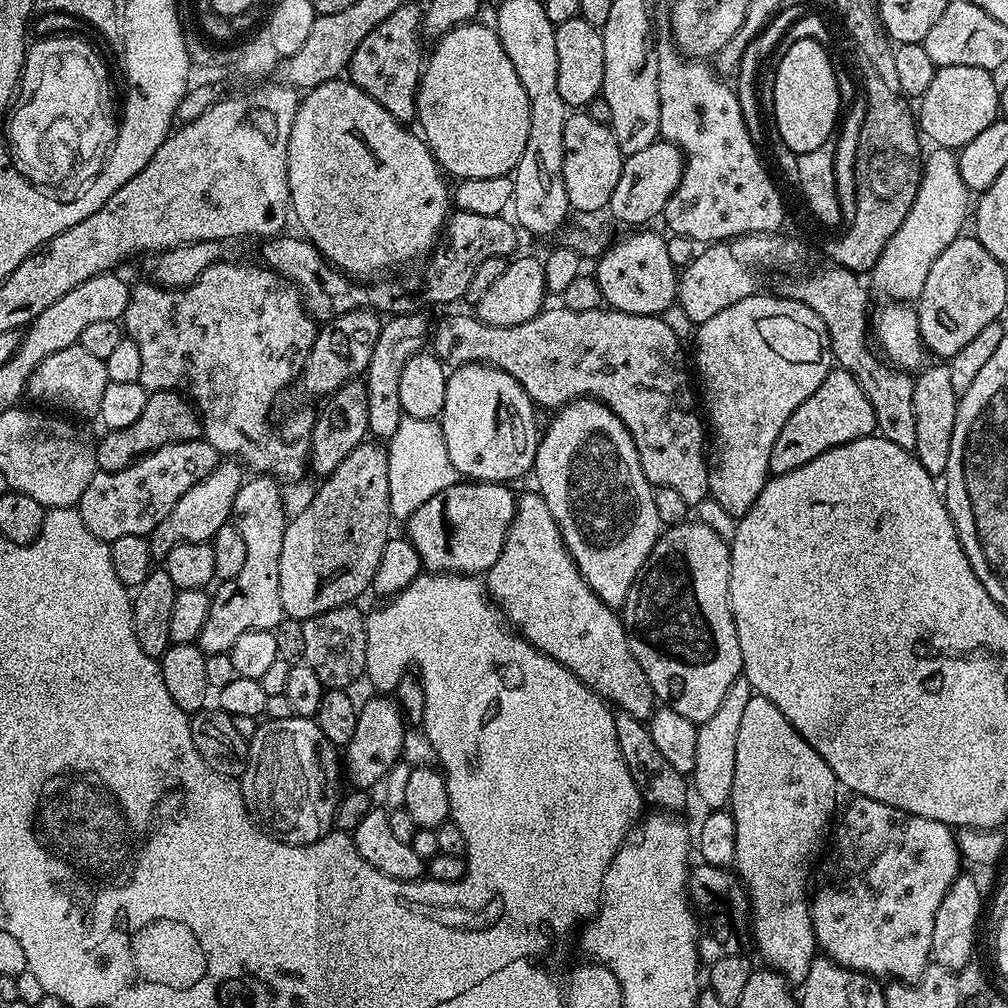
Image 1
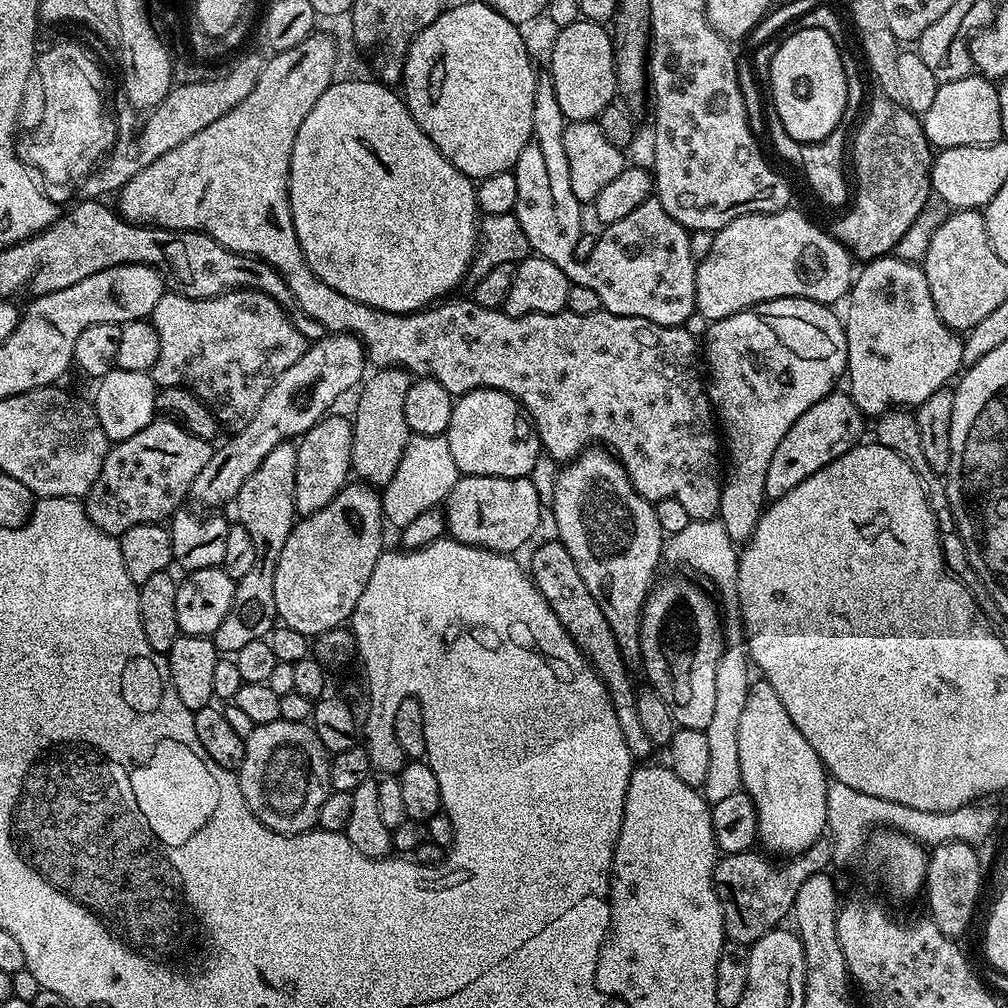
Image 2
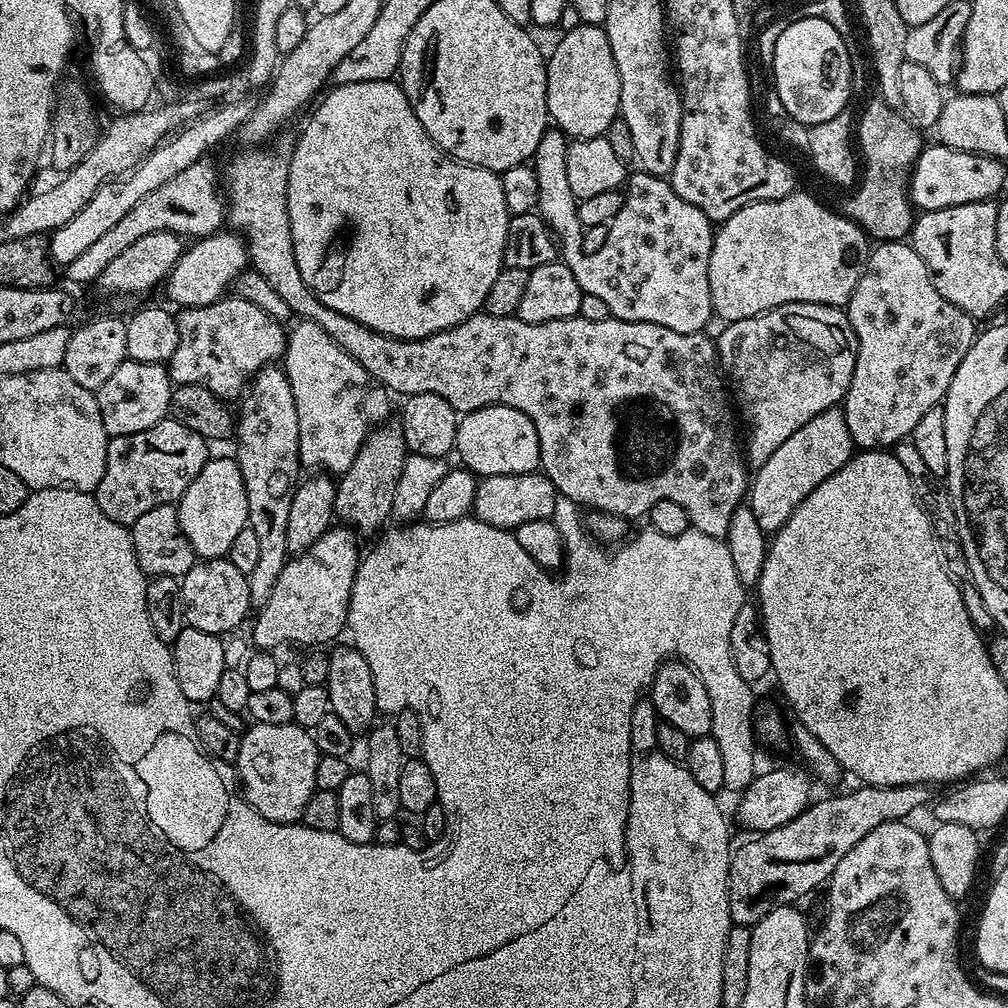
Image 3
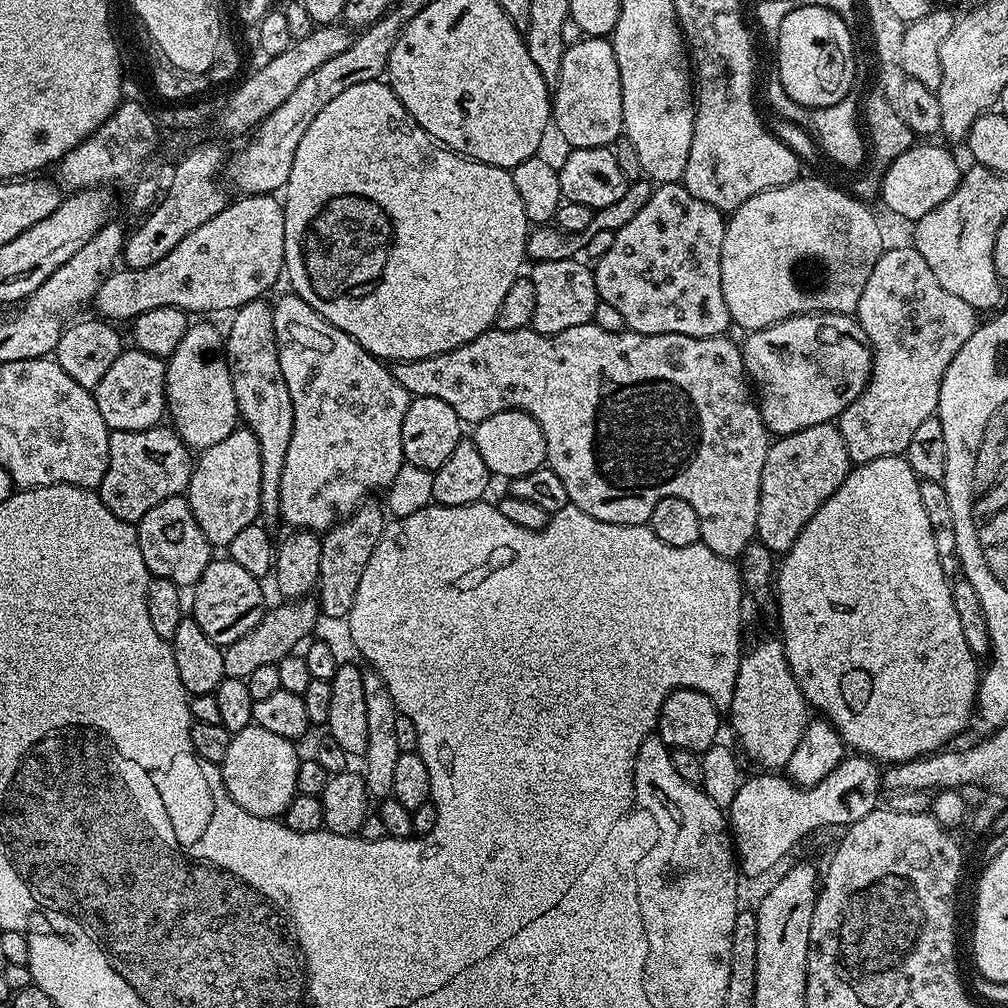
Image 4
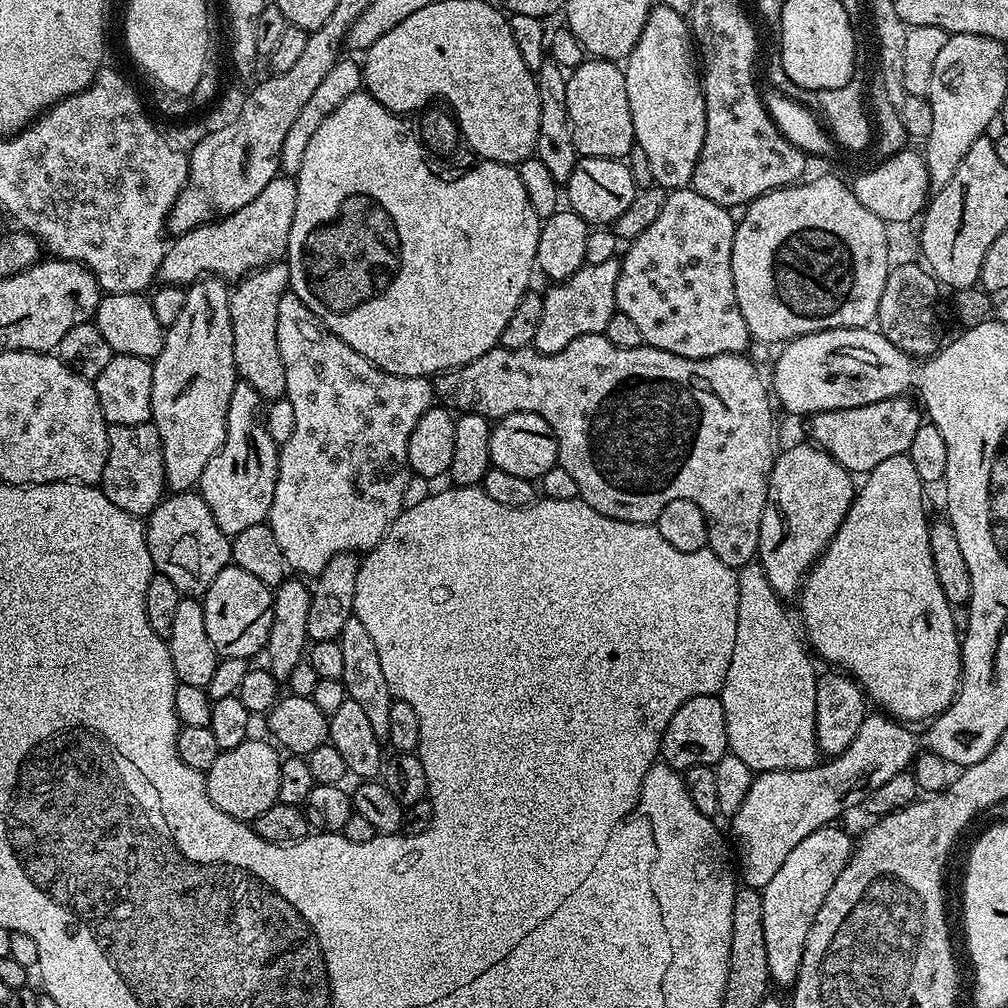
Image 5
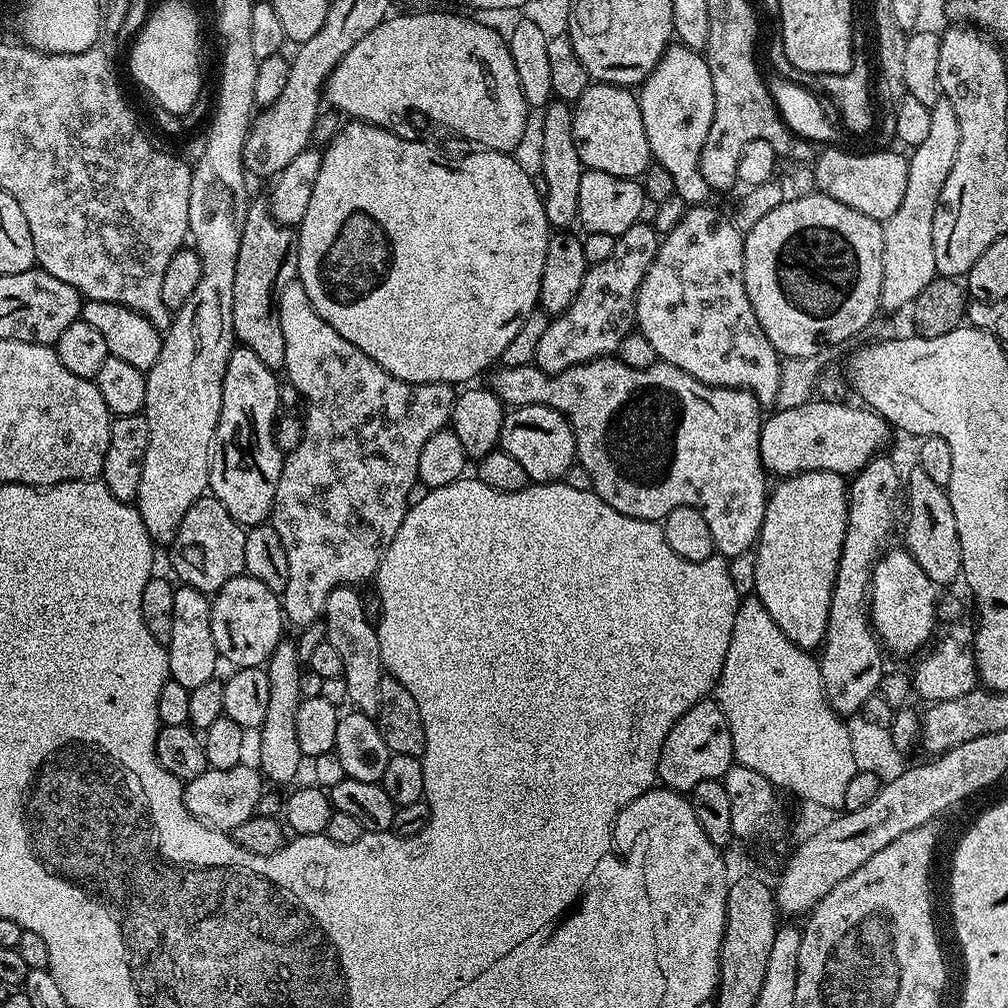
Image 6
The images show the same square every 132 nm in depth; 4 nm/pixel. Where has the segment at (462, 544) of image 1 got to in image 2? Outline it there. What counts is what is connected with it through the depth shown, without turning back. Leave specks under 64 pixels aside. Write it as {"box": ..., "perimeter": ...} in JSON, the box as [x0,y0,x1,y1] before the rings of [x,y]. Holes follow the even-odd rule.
{"box":[442,475,540,554],"perimeter":[[[461,475],[457,484],[450,490],[447,499],[442,504],[446,532],[451,539],[460,540],[464,544],[473,544],[479,548],[488,548],[491,552],[502,552],[505,554],[516,554],[516,551],[535,534],[540,528],[540,492],[536,489],[535,479],[526,476],[515,476],[506,478],[505,476],[466,476]]]}

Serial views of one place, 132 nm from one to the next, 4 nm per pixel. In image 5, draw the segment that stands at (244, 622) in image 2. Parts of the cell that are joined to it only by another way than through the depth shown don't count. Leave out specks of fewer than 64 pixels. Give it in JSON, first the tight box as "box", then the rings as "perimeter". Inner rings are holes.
{"box":[228,262,289,402],"perimeter":[[[277,262],[248,273],[231,289],[228,298],[234,330],[236,375],[243,383],[254,386],[264,402],[279,396],[281,399],[286,393],[286,370],[278,350],[278,302],[282,302],[289,288],[287,263]]]}

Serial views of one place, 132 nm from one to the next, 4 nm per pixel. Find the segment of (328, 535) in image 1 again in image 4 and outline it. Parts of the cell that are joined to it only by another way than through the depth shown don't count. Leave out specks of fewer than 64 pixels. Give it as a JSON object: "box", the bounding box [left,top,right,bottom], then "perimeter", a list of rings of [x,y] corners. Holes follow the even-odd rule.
{"box":[223,598,318,680],"perimeter":[[[312,598],[293,599],[291,602],[280,602],[277,608],[269,607],[254,630],[223,649],[225,676],[242,680],[254,674],[258,666],[275,665],[282,658],[293,655],[313,635],[311,632],[316,628],[316,618],[318,604]]]}

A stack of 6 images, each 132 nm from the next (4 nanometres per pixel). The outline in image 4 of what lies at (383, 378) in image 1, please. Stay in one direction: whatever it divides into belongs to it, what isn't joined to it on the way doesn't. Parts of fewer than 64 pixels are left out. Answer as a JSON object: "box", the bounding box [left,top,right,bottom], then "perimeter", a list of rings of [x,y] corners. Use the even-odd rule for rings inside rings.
{"box":[316,500,386,619],"perimeter":[[[370,500],[361,504],[351,515],[336,524],[321,537],[320,572],[316,587],[316,600],[321,615],[345,619],[353,608],[358,585],[374,547],[381,540],[386,523],[383,509]]]}

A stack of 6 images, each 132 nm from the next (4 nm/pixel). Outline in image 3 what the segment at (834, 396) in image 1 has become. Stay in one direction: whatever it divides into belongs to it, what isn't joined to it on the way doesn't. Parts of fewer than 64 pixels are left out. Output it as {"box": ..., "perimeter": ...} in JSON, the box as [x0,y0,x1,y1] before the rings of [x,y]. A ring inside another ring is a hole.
{"box":[746,407,854,534],"perimeter":[[[843,407],[822,410],[822,414],[810,418],[810,422],[794,430],[794,434],[790,434],[790,438],[786,438],[786,442],[782,442],[782,446],[778,446],[778,450],[774,450],[774,454],[770,454],[770,458],[766,458],[764,465],[755,469],[751,477],[746,503],[750,510],[754,510],[754,519],[758,521],[758,526],[762,526],[765,534],[775,534],[787,522],[790,514],[798,510],[806,494],[810,494],[814,486],[822,486],[822,482],[826,482],[826,478],[830,478],[830,474],[837,472],[853,455],[854,445],[850,438],[850,426],[846,426]]]}

